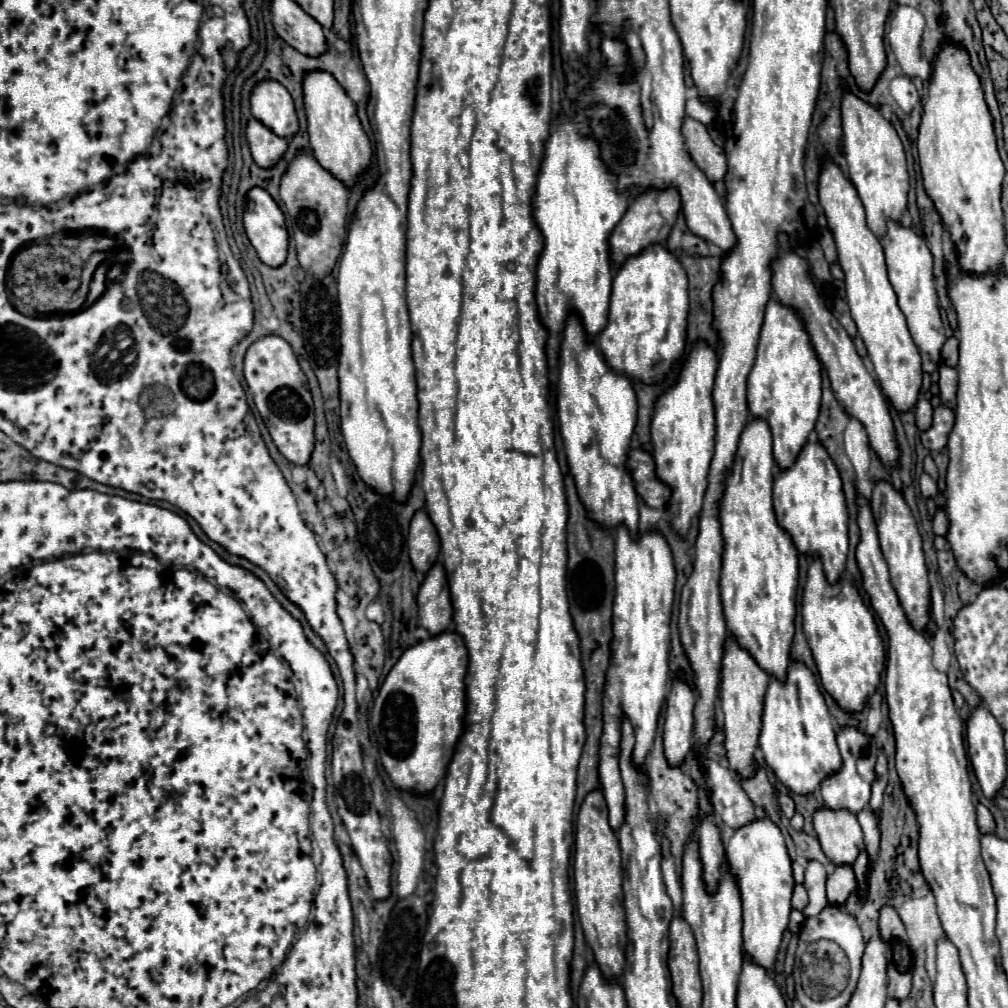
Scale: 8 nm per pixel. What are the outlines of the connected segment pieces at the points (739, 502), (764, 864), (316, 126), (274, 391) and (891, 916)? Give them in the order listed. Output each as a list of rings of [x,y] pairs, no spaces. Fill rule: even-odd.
[[[750,418],[742,436],[740,436],[740,446],[736,452],[734,466],[726,478],[726,490],[720,500],[720,522],[722,522],[722,536],[724,536],[724,554],[722,554],[722,580],[720,580],[720,596],[722,596],[722,606],[724,606],[724,616],[726,616],[726,626],[728,632],[734,636],[740,648],[750,652],[750,656],[756,660],[756,664],[772,678],[784,682],[786,680],[786,668],[790,664],[790,646],[794,640],[794,616],[796,616],[796,586],[798,586],[798,552],[792,544],[792,538],[788,536],[786,530],[782,530],[776,522],[774,508],[772,508],[772,480],[774,480],[774,456],[772,456],[772,432],[768,424],[760,418]]]
[[[768,816],[758,818],[734,832],[734,836],[726,844],[726,860],[730,874],[736,878],[742,900],[744,956],[750,962],[766,968],[766,972],[772,972],[784,930],[788,928],[788,918],[792,910],[790,898],[794,890],[792,862],[786,852],[784,836],[776,828],[776,824],[768,820]]]
[[[308,72],[308,76],[304,76],[304,106],[314,158],[346,188],[352,188],[358,176],[366,174],[372,166],[372,146],[360,124],[352,100],[344,92],[344,88],[336,84],[332,76],[328,76],[328,72]]]
[[[280,336],[256,340],[244,358],[244,378],[280,454],[292,464],[306,466],[314,450],[314,404],[308,380],[298,366],[292,346]]]
[[[884,906],[880,910],[880,936],[886,938],[886,934],[902,934],[902,932],[906,932],[906,930],[904,930],[904,924],[900,922],[896,910],[890,906]]]

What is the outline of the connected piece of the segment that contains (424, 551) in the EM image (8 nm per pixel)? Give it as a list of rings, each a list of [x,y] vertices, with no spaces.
[[[418,510],[410,522],[408,550],[412,566],[420,572],[428,572],[430,566],[438,560],[440,538],[430,516],[424,510]]]

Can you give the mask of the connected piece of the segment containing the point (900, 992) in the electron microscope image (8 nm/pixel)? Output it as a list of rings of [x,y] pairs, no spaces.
[[[894,964],[888,968],[888,996],[894,1000],[904,1000],[912,988],[912,972],[900,974]]]

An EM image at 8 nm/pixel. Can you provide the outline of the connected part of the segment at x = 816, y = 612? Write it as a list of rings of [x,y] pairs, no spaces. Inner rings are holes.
[[[812,558],[802,594],[802,618],[804,636],[812,650],[824,690],[844,712],[860,712],[864,702],[876,690],[886,660],[884,644],[878,634],[874,616],[866,608],[862,596],[850,580],[842,578],[834,586],[828,584],[822,562]]]

